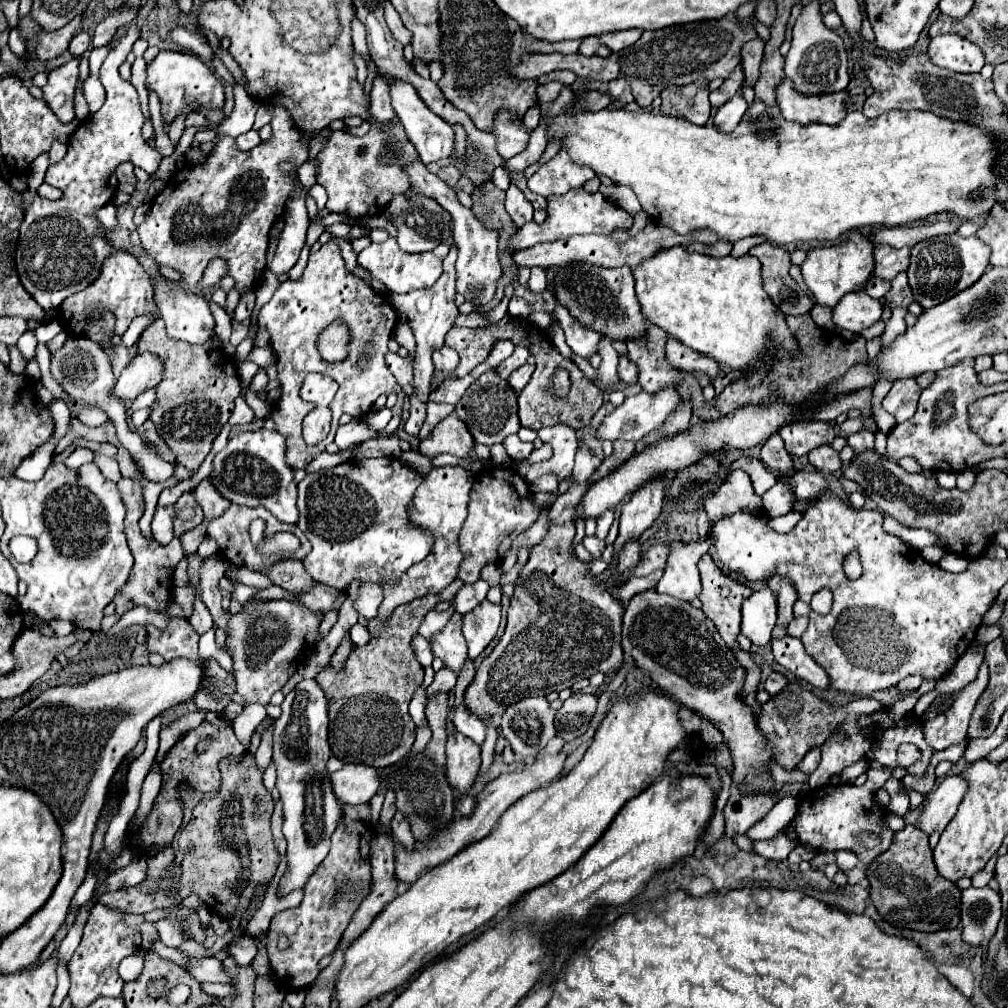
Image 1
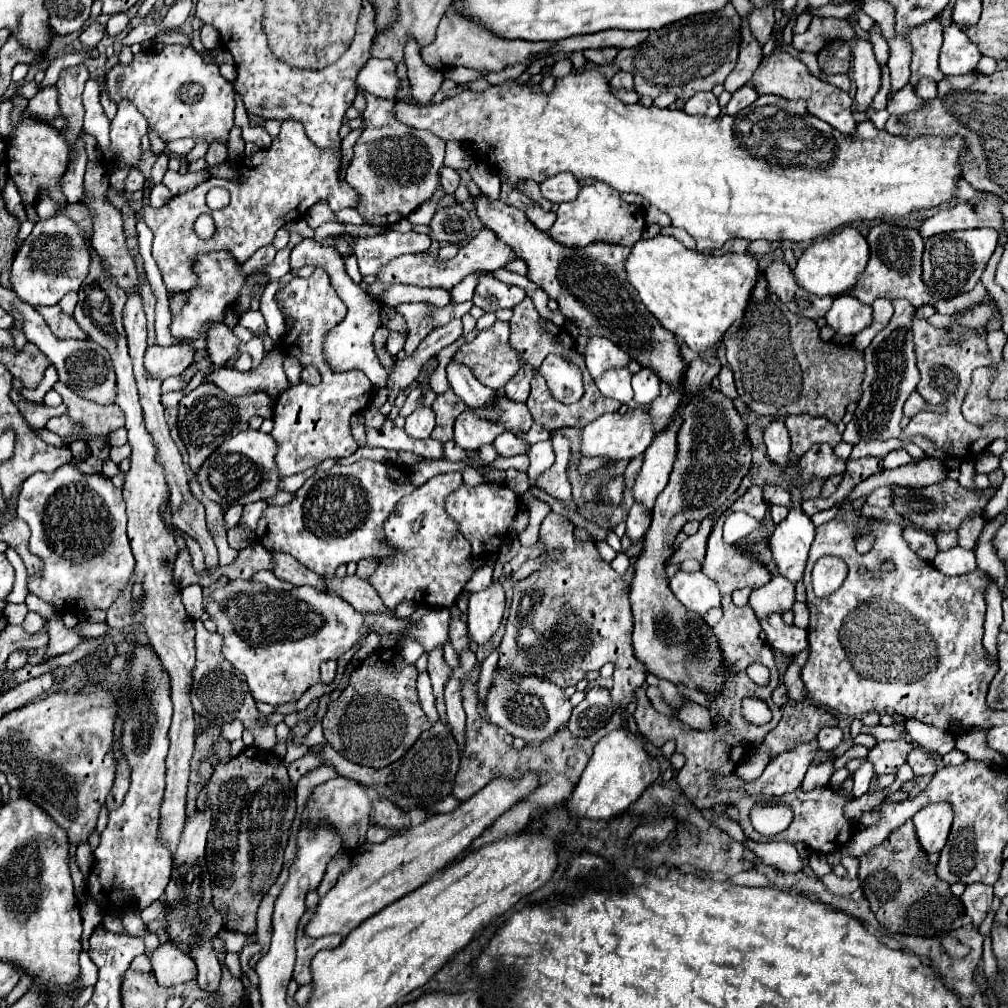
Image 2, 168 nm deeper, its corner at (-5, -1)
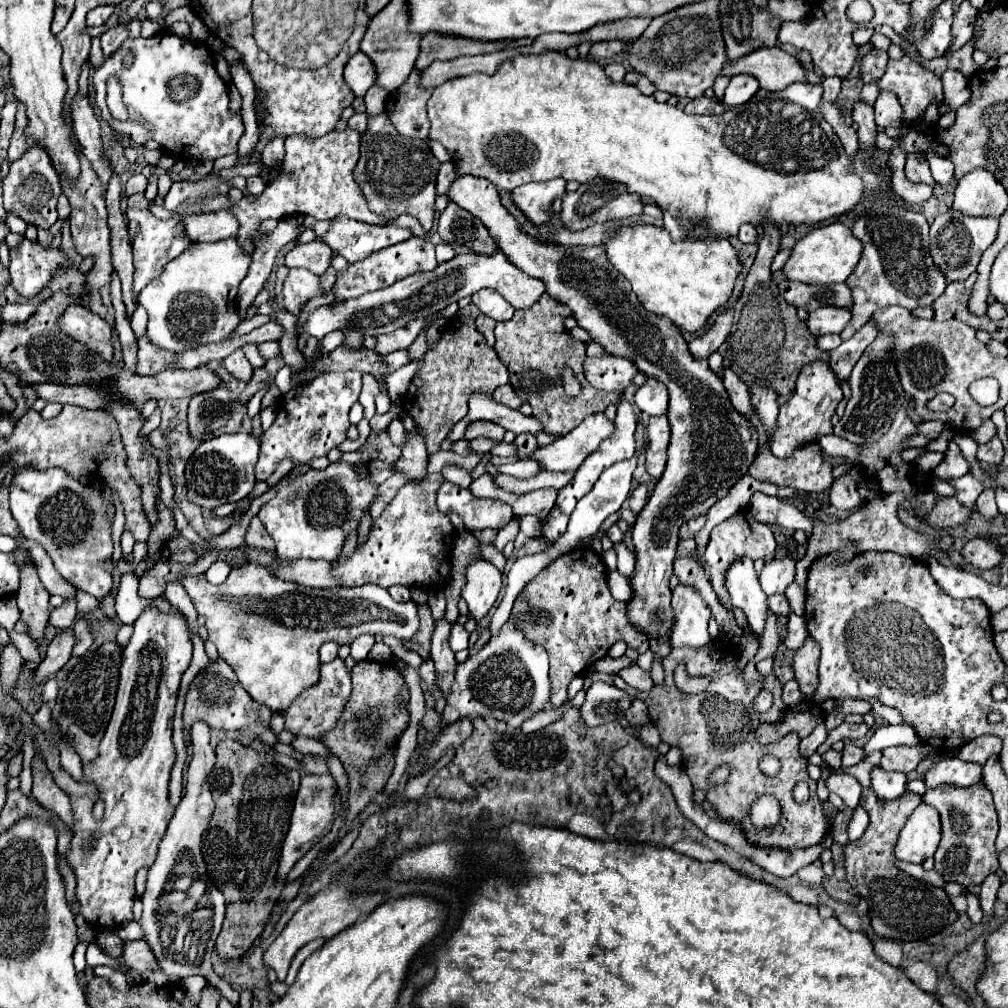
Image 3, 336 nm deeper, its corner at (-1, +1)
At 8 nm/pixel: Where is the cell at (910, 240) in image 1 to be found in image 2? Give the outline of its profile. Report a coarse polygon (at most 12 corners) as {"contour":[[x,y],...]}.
{"contour":[[1002,199],[958,203],[920,225],[922,239],[960,229],[1002,229]]}

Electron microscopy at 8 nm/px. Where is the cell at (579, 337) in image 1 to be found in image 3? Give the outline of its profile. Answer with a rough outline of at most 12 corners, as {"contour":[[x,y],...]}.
{"contour":[[588,357],[584,373],[592,387],[618,393],[638,369],[626,357]]}

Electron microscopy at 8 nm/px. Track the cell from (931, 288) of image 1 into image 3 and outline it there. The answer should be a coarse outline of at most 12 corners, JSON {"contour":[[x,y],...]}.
{"contour":[[948,209],[930,225],[932,259],[968,279],[998,233],[996,217]]}

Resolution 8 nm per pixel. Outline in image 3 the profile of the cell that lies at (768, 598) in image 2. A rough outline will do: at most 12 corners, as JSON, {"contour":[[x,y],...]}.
{"contour":[[774,557],[760,571],[766,595],[784,593],[796,561]]}

